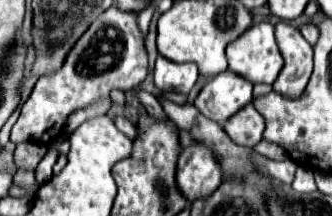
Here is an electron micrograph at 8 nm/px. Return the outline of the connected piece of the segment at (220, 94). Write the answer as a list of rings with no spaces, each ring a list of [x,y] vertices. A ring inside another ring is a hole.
[[[227,69],[213,77],[209,83],[205,83],[205,87],[195,99],[195,107],[205,117],[223,123],[247,103],[251,103],[251,97],[253,83]]]

